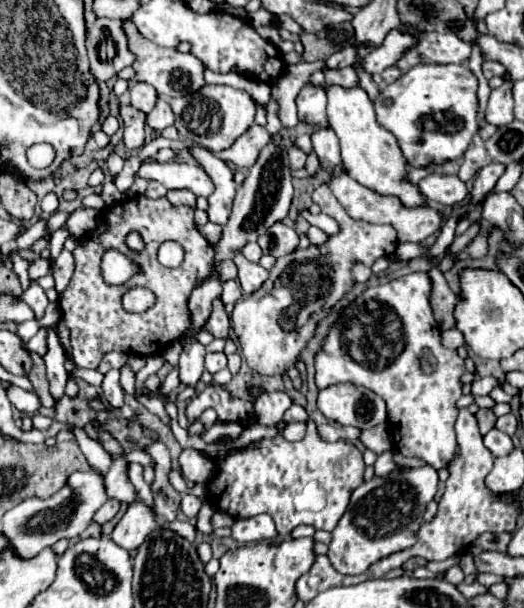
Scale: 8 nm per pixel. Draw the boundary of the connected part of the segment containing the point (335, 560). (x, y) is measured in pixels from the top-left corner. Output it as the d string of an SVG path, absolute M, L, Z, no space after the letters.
M431 465L397 467L387 477L363 481L351 495L349 509L331 533L327 557L345 575L359 575L373 563L415 545L427 503L437 493L437 471Z

